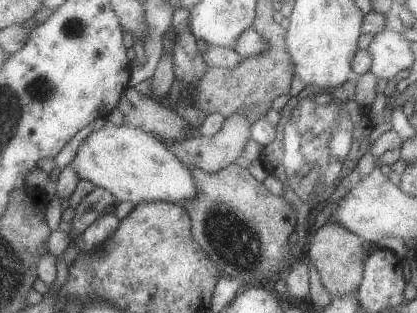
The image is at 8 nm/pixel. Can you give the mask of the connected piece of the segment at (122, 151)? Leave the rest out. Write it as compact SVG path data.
M107 122L99 130L92 131L80 144L72 163L79 179L90 181L94 187L107 191L119 204L123 201L138 203L171 203L184 208L187 201L197 198L197 187L193 182L189 168L180 163L170 152L168 143L159 140L151 133L143 132L134 126L114 126Z

